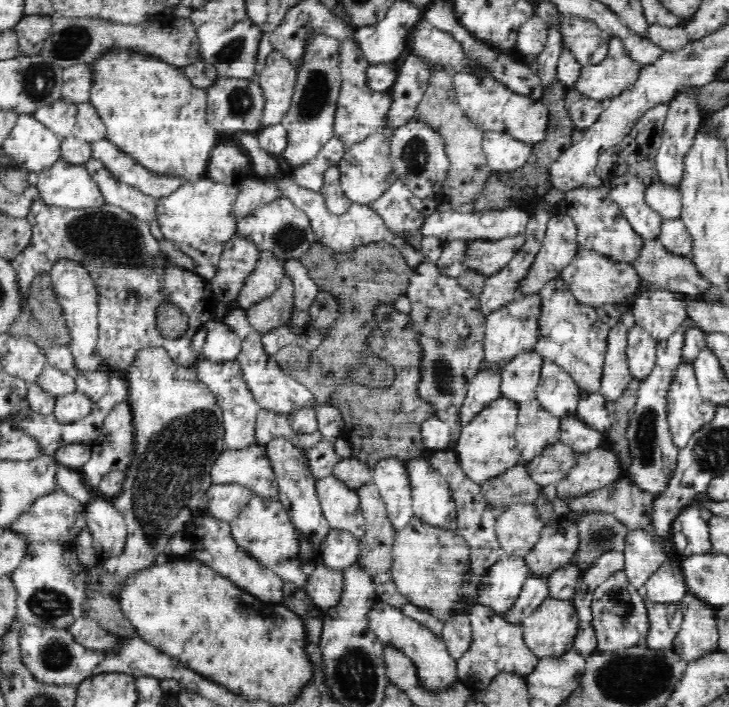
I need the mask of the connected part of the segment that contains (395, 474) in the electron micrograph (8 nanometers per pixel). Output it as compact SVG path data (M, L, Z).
M396 458L382 459L371 473L385 504L390 526L395 531L402 530L414 516L410 479L404 463Z

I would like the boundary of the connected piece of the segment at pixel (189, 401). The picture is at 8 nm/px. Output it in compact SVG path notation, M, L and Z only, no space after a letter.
M143 347L142 349L135 350L135 354L130 358L130 364L126 366L122 371L119 371L119 375L126 381L126 402L129 405L131 416L133 419L133 429L135 436L135 449L133 459L128 470L125 472L125 483L121 495L110 500L113 505L124 515L127 524L127 538L124 549L119 556L114 558L106 559L103 564L118 578L118 582L125 586L129 583L130 579L133 579L136 575L140 575L142 571L149 570L150 567L156 567L156 564L168 564L174 559L172 553L172 547L170 543L172 537L176 533L185 534L188 529L188 520L198 513L198 500L200 496L204 495L208 487L211 485L210 482L210 468L214 461L218 458L219 454L222 454L225 448L225 428L224 428L224 411L222 411L221 400L219 400L217 393L201 379L201 369L197 368L196 365L182 365L178 363L175 358L168 353L168 350L163 347Z

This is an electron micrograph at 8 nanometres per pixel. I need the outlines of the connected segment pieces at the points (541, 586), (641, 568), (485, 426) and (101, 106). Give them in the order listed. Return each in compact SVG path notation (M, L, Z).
M528 576L514 600L514 604L500 613L504 623L521 626L521 624L547 599L546 581L541 577Z
M629 530L625 538L624 572L627 579L646 596L643 584L650 574L654 574L663 565L663 552L659 551L658 543L650 539L650 535L642 530Z
M502 397L499 399L490 404L490 408L486 408L486 412L478 416L473 423L465 426L451 447L457 454L464 474L480 487L489 486L494 479L500 479L506 471L521 464L515 439L518 405Z
M114 51L113 54L108 54L105 58L98 59L92 66L97 70L98 78L91 92L91 103L97 108L100 118L107 128L106 139L110 140L111 143L116 145L122 152L130 155L131 158L134 159L134 162L140 164L140 166L143 166L147 171L155 175L180 179L180 184L192 183L197 180L208 178L208 167L211 163L209 156L215 145L220 142L220 133L209 125L209 121L206 118L205 88L198 88L190 83L180 67L165 64L160 61L160 59L131 54L128 51Z

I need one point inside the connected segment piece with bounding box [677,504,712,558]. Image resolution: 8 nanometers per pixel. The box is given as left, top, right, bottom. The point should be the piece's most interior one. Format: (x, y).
(695, 528)

